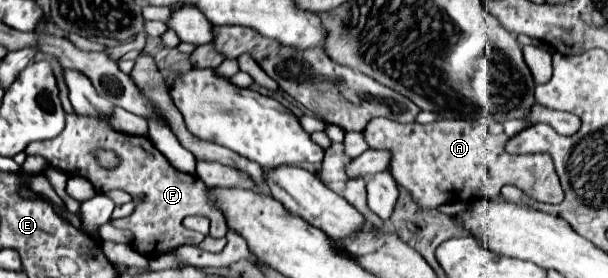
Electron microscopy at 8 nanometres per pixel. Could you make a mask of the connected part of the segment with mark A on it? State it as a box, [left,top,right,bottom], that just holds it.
[364,118,564,208]

